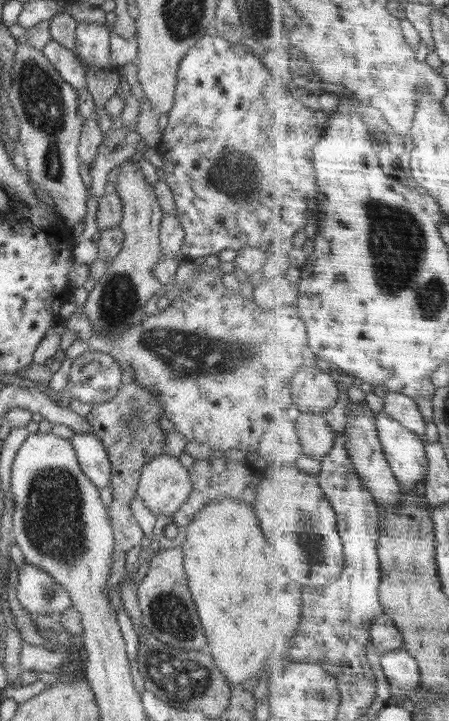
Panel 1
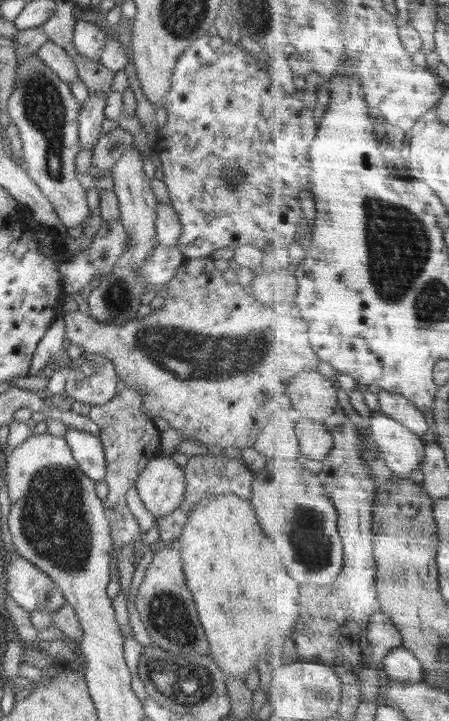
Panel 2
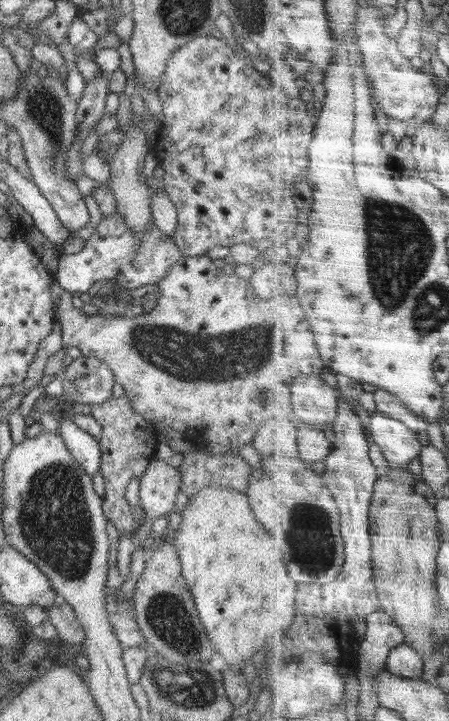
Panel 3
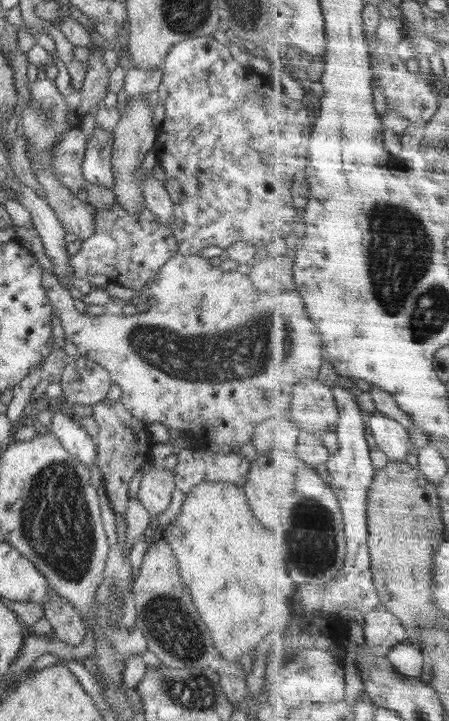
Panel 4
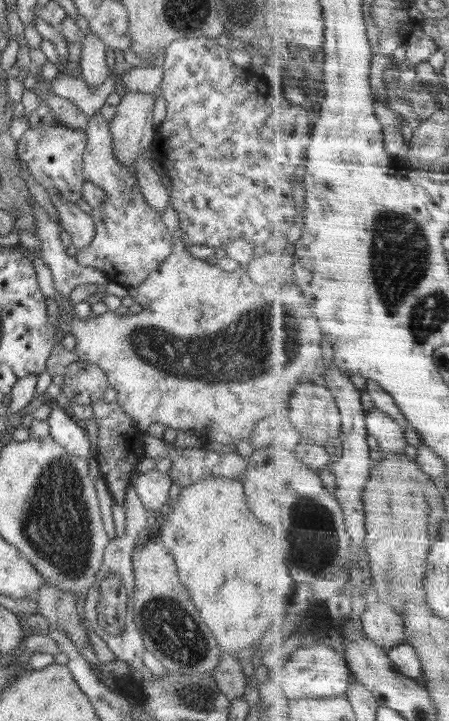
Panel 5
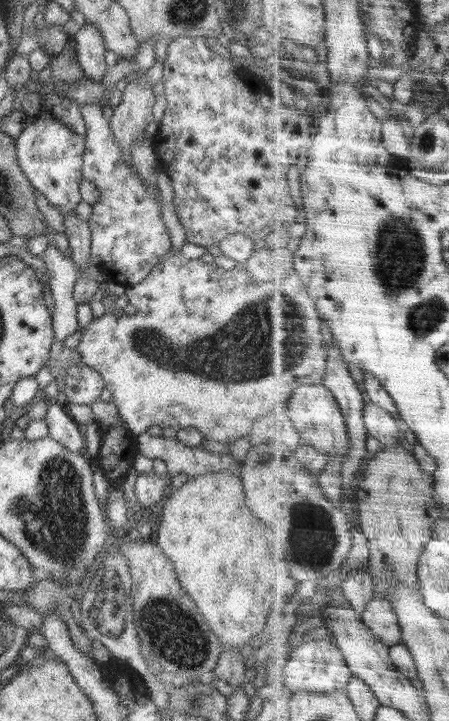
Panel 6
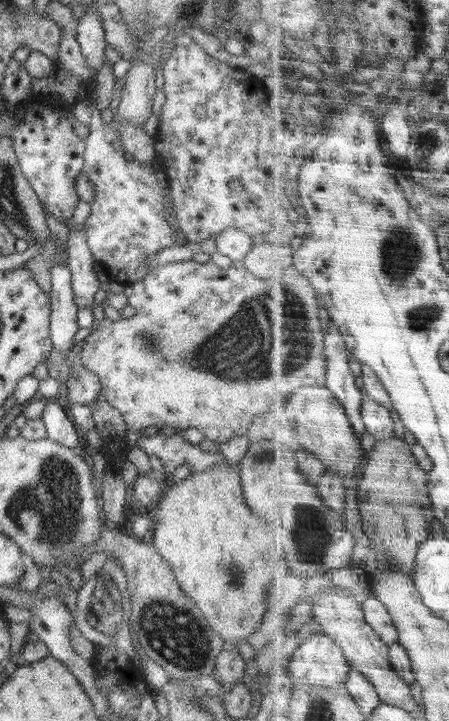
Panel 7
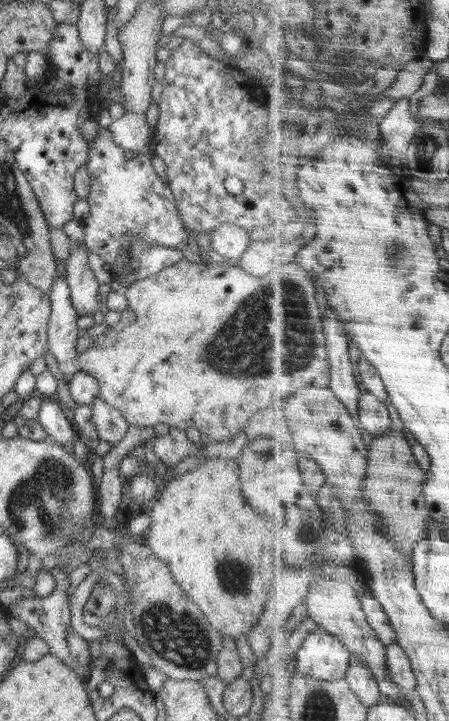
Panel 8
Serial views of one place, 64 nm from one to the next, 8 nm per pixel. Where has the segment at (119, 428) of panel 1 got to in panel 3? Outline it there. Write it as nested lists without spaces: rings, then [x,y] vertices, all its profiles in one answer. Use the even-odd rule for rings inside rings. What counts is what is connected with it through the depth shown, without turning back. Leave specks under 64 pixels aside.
[[[125,394],[118,398],[111,396],[102,404],[91,405],[90,415],[102,427],[100,438],[97,441],[101,450],[99,473],[105,482],[105,494],[102,501],[104,515],[107,521],[112,522],[117,528],[119,536],[130,534],[130,538],[134,538],[134,534],[136,534],[134,514],[126,500],[125,492],[130,480],[141,477],[154,459],[158,445],[156,429],[150,421],[144,420],[134,412]]]

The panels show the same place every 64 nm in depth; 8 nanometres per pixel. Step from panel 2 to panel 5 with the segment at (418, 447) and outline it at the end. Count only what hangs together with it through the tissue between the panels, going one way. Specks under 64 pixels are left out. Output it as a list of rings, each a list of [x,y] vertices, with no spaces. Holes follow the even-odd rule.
[[[374,407],[367,413],[369,434],[379,441],[385,454],[404,453],[408,446],[406,430],[395,418],[386,411]]]

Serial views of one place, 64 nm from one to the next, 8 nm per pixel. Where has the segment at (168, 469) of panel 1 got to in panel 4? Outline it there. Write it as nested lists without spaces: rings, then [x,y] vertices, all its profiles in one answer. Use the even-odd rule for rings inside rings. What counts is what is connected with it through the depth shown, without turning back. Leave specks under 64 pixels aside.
[[[157,464],[143,475],[139,484],[137,499],[146,507],[150,516],[158,516],[170,506],[174,489],[176,486],[173,473],[164,473]]]

